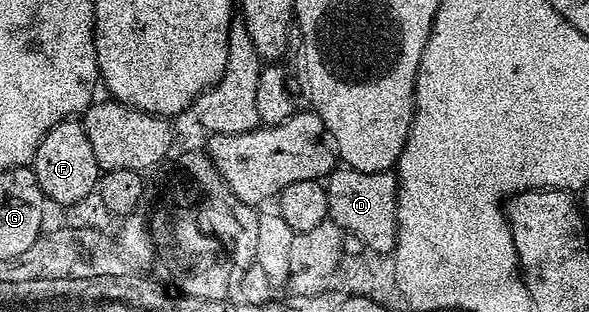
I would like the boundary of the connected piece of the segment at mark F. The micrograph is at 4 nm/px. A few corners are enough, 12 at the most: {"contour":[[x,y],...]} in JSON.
{"contour":[[80,120],[61,121],[31,162],[46,198],[94,192],[102,169]]}

